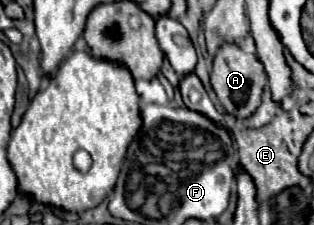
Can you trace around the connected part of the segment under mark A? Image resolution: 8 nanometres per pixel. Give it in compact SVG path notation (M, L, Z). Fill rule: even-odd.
M224 42L218 48L218 54L214 56L214 68L212 68L210 80L212 80L214 92L224 108L228 112L232 112L236 118L248 118L260 106L260 96L268 82L268 76L266 76L266 70L256 52L246 54L246 52L242 52L242 48L236 42Z

